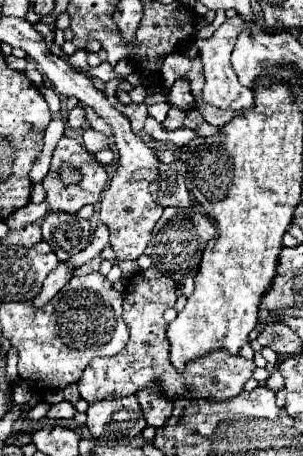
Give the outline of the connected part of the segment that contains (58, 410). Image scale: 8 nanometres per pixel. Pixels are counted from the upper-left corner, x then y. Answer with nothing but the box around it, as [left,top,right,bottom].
[46,402,76,418]

